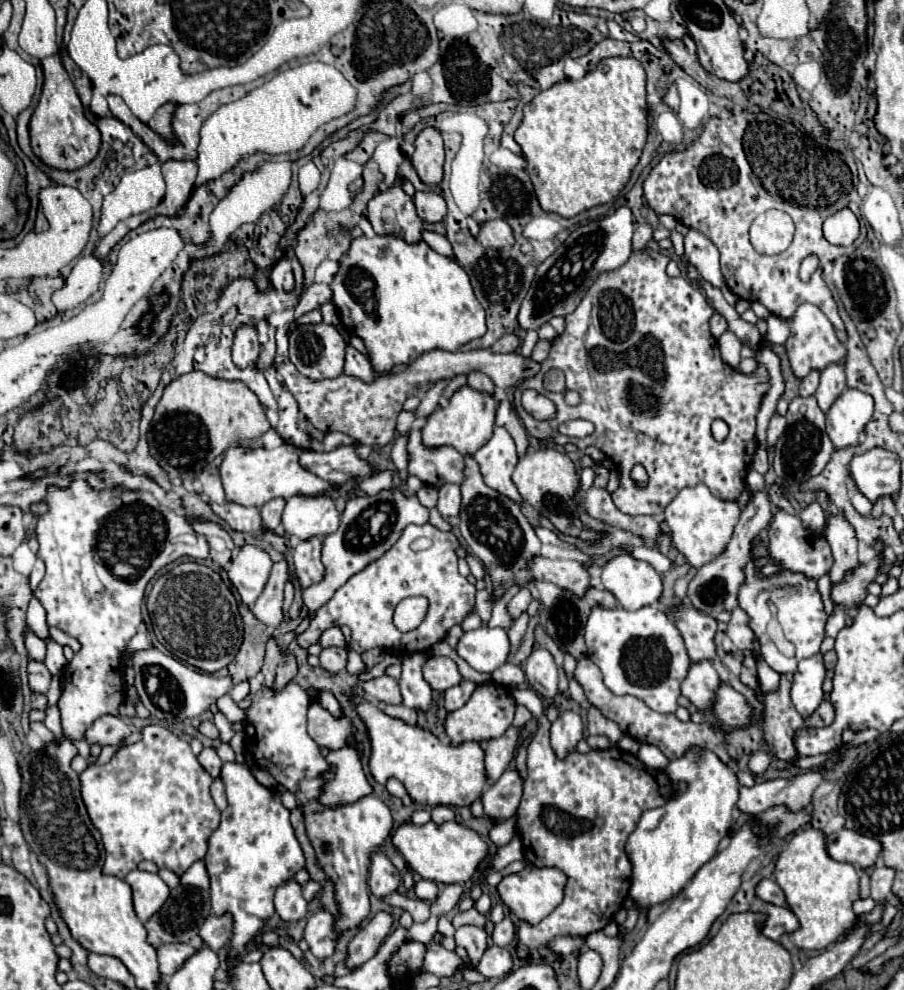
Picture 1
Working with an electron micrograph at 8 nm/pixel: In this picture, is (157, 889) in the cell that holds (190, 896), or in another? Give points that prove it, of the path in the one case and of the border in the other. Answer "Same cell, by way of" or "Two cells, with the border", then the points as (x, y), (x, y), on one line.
Two cells, with the border (143, 922), (148, 921), (152, 915), (155, 915), (162, 908), (162, 905), (170, 896), (171, 888)

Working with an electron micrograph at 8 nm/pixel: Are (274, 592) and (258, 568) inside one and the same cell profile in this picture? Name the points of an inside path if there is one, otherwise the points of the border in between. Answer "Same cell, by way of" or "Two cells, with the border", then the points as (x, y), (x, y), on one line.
Two cells, with the border (251, 608), (256, 599), (262, 594), (268, 582), (273, 564)

